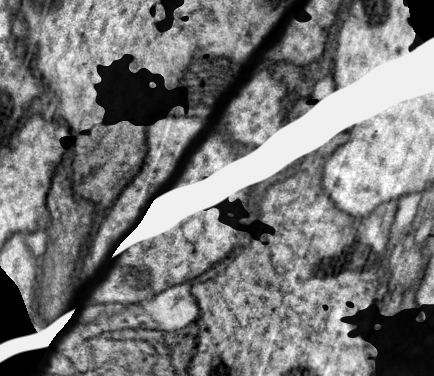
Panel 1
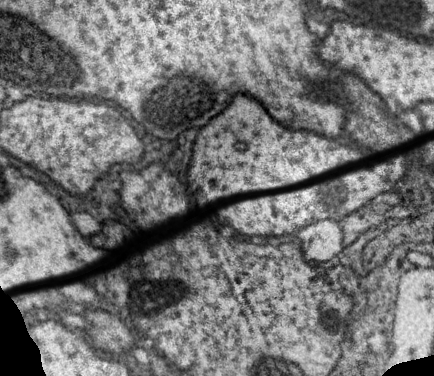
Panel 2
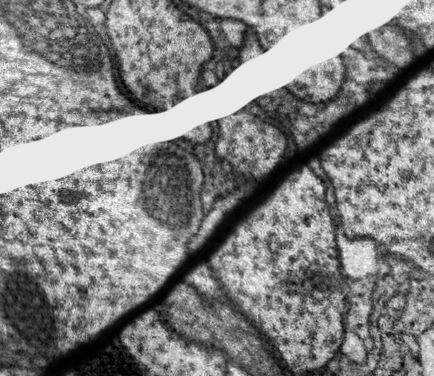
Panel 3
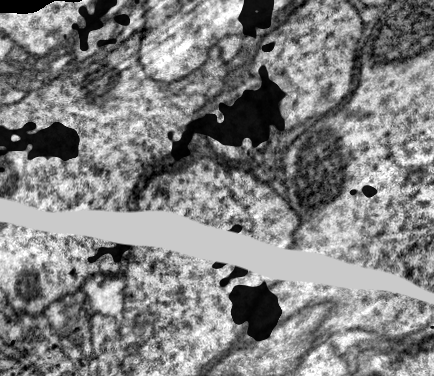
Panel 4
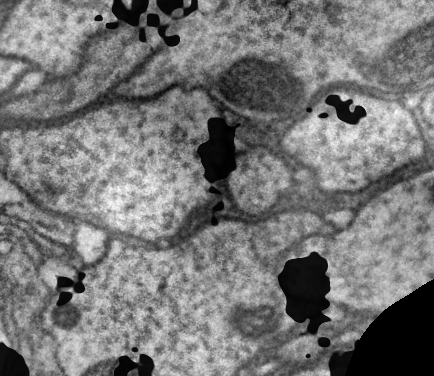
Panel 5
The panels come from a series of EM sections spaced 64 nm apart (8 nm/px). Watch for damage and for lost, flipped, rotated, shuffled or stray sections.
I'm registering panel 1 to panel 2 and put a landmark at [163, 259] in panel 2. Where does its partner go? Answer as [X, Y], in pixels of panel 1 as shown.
[318, 237]

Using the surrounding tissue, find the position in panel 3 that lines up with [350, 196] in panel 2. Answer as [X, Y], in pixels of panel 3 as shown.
[328, 300]

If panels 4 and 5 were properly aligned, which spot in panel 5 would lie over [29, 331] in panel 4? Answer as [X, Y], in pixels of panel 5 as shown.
[32, 299]

